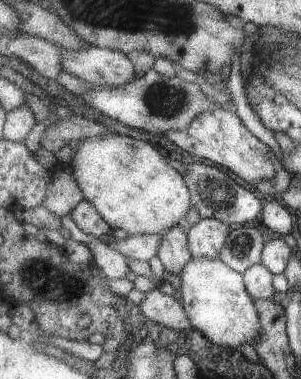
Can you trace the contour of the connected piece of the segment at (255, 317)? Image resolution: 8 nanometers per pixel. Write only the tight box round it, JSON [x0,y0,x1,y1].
[180,257,263,349]

